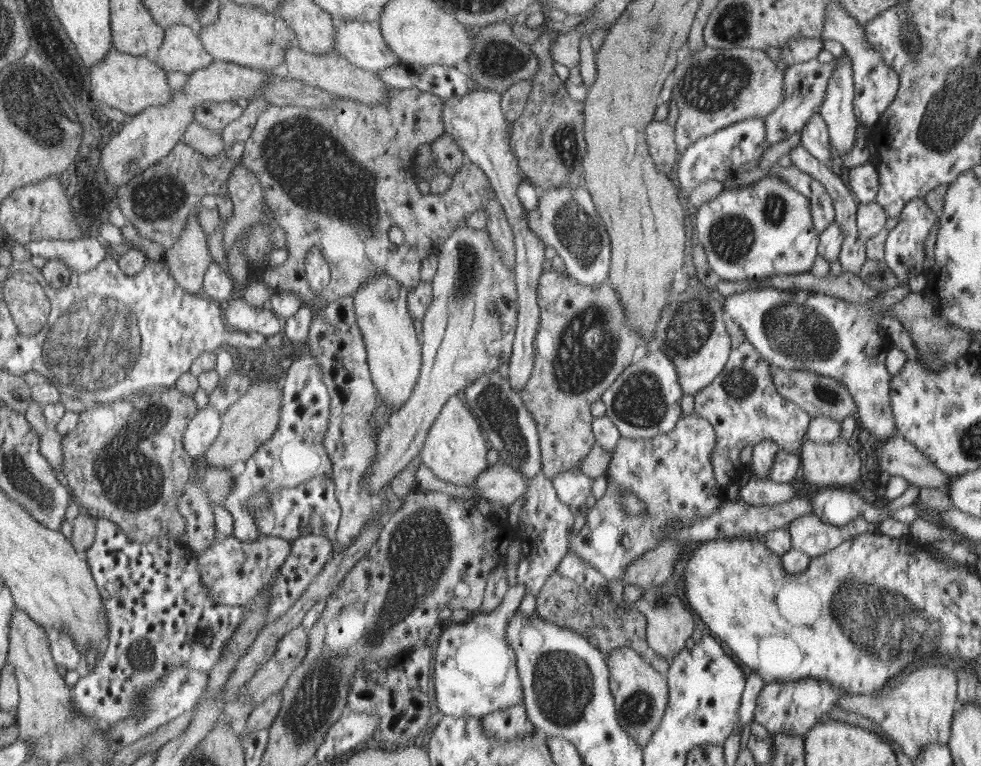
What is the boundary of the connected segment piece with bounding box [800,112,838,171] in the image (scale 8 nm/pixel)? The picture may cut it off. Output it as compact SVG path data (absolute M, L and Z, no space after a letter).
M815 112L814 116L811 116L803 126L801 134L801 145L822 164L836 171L838 167L833 167L834 156L830 152L827 124L820 112Z

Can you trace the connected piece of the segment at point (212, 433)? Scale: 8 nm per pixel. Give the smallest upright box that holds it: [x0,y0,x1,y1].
[183,405,221,458]

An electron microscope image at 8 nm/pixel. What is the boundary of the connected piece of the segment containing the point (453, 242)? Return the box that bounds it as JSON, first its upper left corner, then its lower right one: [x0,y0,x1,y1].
[365,223,519,497]

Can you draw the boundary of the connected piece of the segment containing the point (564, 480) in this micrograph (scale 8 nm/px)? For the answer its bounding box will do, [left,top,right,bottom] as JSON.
[551,468,593,510]

